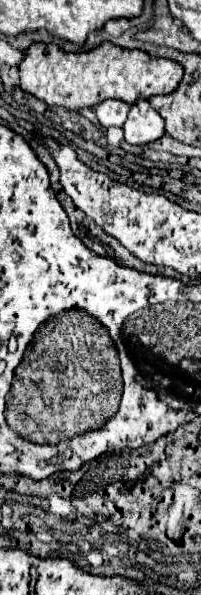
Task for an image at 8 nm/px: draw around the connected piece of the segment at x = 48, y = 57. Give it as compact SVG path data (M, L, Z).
M104 42L82 54L66 54L54 44L32 44L24 56L20 64L22 90L50 106L62 106L66 110L92 108L108 98L136 104L140 98L148 100L158 94L174 92L184 76L182 64L174 60L150 56L144 50L124 50L112 42Z

